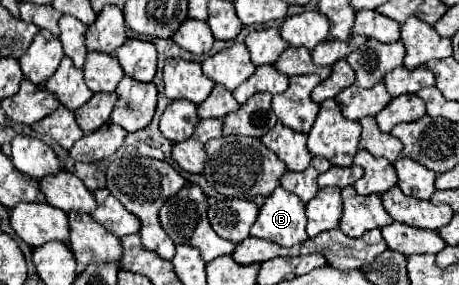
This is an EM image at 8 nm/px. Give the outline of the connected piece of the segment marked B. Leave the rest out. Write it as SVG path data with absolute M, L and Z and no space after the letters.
M276 187L260 207L250 235L278 243L282 247L304 243L308 239L304 203L294 193Z

